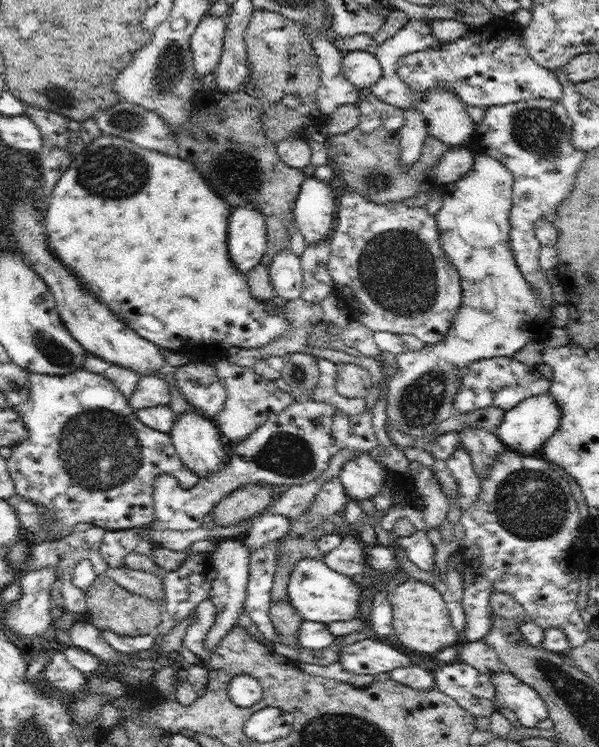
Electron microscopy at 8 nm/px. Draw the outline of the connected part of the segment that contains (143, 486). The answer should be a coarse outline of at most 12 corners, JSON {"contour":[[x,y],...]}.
{"contour":[[82,366],[28,371],[7,470],[52,539],[152,526],[201,479]]}

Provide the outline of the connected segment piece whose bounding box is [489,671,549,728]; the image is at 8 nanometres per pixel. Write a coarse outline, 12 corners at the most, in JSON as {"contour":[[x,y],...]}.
{"contour":[[509,671],[489,675],[496,710],[509,708],[522,728],[549,717],[534,688]]}

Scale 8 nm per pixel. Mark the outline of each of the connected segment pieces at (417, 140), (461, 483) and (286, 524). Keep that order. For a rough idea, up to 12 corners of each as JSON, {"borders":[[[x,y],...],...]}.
{"borders":[[[418,105],[403,109],[400,159],[406,170],[416,164],[428,135]],[[456,449],[445,462],[458,484],[458,508],[474,506],[480,479],[470,454]],[[262,512],[243,536],[248,548],[264,547],[290,533],[292,520]]]}

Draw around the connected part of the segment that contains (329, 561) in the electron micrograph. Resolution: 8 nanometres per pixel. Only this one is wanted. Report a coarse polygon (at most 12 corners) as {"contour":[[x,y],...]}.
{"contour":[[352,534],[323,561],[353,578],[369,569],[366,548]]}

